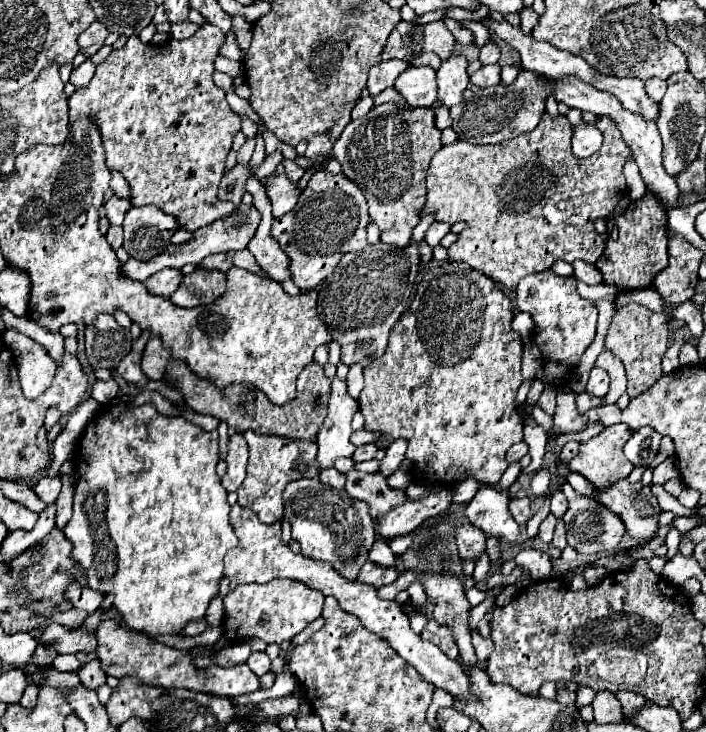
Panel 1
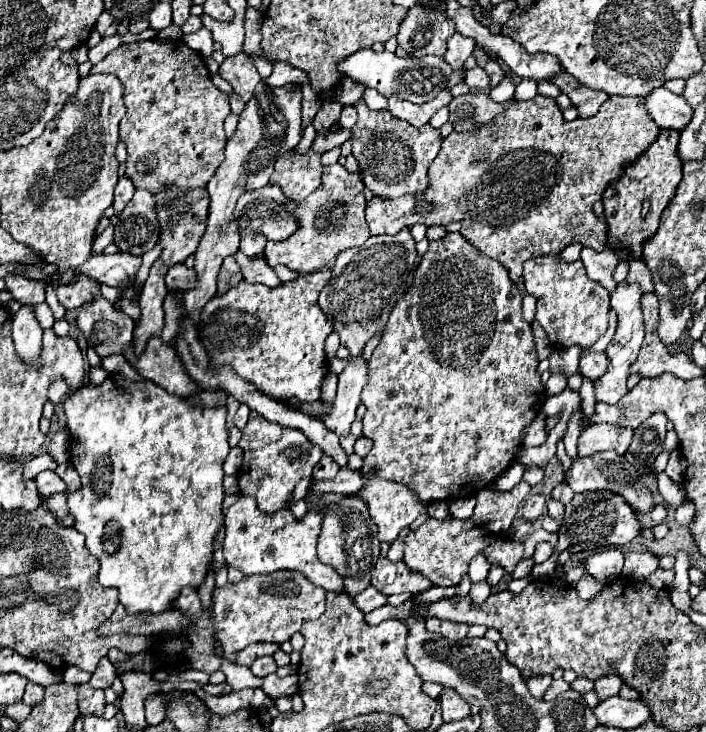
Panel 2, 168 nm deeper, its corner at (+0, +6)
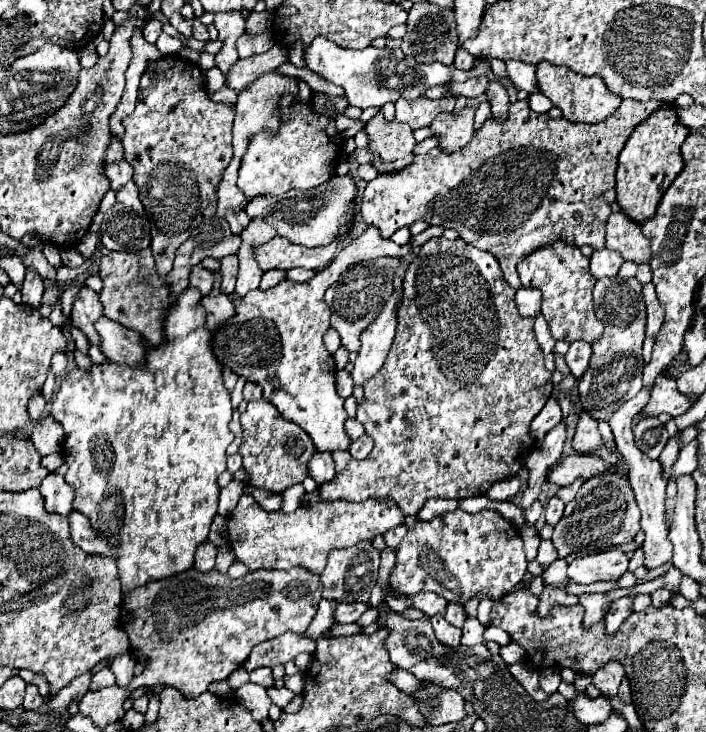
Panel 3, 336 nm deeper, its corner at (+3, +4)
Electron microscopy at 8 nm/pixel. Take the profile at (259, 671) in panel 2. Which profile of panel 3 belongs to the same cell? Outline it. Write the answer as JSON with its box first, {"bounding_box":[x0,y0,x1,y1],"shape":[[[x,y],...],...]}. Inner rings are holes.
{"bounding_box":[249,667,275,687],"shape":[[[257,667],[249,675],[251,675],[251,681],[257,683],[257,685],[261,685],[261,687],[271,687],[273,681],[275,681],[271,669],[267,669],[267,667]]]}

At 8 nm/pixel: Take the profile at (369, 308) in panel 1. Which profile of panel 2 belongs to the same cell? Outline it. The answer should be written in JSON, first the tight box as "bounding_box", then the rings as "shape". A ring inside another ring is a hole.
{"bounding_box":[320,229,416,357],"shape":[[[402,229],[392,237],[370,237],[362,247],[346,249],[336,257],[332,279],[320,293],[320,307],[330,317],[334,329],[340,333],[342,345],[350,349],[352,357],[360,355],[368,339],[386,327],[390,311],[412,283],[414,261],[416,241],[410,229]]]}

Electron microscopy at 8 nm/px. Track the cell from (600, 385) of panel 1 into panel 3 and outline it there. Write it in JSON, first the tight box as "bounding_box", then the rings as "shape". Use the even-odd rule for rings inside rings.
{"bounding_box":[565,341,591,379],"shape":[[[575,341],[571,343],[567,355],[565,355],[565,361],[571,369],[571,373],[579,379],[583,377],[585,369],[589,367],[589,361],[591,361],[591,345],[589,343],[583,343],[583,341]]]}

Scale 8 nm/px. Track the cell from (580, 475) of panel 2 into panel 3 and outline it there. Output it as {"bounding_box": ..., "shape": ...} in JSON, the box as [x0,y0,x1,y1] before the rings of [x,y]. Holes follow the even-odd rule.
{"bounding_box":[547,455,615,487],"shape":[[[569,455],[565,459],[561,459],[549,473],[547,479],[559,487],[563,485],[571,485],[575,479],[591,479],[599,473],[615,473],[615,467],[609,465],[603,457],[599,455]]]}

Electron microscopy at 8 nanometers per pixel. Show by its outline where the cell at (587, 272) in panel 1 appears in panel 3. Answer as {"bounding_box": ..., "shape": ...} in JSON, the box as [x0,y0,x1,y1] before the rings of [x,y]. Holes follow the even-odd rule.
{"bounding_box":[591,249,623,279],"shape":[[[601,249],[601,251],[593,251],[593,255],[591,255],[591,275],[595,279],[617,275],[621,265],[623,265],[623,259],[615,251]]]}

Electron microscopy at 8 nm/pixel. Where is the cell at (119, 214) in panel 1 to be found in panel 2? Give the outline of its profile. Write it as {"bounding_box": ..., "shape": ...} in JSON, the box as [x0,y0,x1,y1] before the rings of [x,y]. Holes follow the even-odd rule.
{"bounding_box":[114,175,134,213],"shape":[[[124,175],[124,177],[120,177],[120,181],[118,181],[118,185],[116,185],[116,193],[114,193],[114,211],[116,213],[120,213],[124,207],[126,207],[126,203],[132,199],[132,195],[134,195],[134,185],[132,185],[132,179],[128,177],[128,175]]]}

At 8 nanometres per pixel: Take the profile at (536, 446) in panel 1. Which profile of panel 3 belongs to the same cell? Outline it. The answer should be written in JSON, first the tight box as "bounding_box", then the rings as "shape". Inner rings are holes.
{"bounding_box":[419,499,459,521],"shape":[[[431,499],[423,505],[423,509],[419,511],[419,519],[427,521],[427,519],[435,519],[441,517],[443,513],[455,511],[459,509],[459,501],[447,501],[447,499]]]}

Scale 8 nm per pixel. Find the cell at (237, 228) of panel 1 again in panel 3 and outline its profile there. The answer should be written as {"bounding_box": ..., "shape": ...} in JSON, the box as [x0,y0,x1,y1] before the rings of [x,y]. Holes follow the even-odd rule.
{"bounding_box":[247,175,359,247],"shape":[[[349,175],[337,177],[335,185],[319,185],[317,189],[309,191],[289,191],[285,195],[257,195],[249,201],[247,205],[247,215],[251,219],[261,217],[267,221],[277,235],[289,239],[295,245],[305,245],[305,247],[315,247],[315,245],[325,245],[333,241],[333,237],[339,233],[339,225],[347,221],[347,211],[349,203],[359,197],[357,181]]]}

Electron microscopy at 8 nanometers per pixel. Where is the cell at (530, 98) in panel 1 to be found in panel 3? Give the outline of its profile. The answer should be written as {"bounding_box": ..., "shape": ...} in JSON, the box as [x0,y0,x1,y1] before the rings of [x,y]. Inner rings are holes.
{"bounding_box":[431,105,477,151],"shape":[[[473,105],[473,107],[463,107],[459,115],[451,111],[450,113],[439,113],[439,117],[435,117],[431,131],[433,135],[441,135],[441,141],[439,141],[441,149],[455,151],[467,145],[467,141],[471,141],[475,109],[477,107]]]}

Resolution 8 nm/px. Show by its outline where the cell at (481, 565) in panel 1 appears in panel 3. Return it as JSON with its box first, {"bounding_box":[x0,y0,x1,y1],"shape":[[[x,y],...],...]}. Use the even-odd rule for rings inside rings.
{"bounding_box":[463,617,483,645],"shape":[[[467,617],[463,625],[463,641],[467,645],[477,645],[483,643],[483,625],[475,617]]]}

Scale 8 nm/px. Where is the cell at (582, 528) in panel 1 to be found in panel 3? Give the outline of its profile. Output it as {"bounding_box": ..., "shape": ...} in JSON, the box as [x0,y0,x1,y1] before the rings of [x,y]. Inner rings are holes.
{"bounding_box":[551,473,639,559],"shape":[[[607,473],[591,477],[591,481],[585,481],[581,485],[575,499],[565,505],[565,513],[555,525],[551,541],[557,549],[559,559],[571,559],[583,553],[591,553],[595,549],[631,543],[639,529],[639,507],[635,505],[629,481],[619,473]]]}

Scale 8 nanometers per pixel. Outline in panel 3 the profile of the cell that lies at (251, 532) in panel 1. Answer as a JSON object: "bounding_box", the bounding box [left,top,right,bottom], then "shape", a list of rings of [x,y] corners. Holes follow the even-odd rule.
{"bounding_box":[229,495,405,573],"shape":[[[241,495],[237,507],[231,511],[229,515],[229,545],[237,557],[237,561],[245,563],[249,567],[249,571],[257,571],[257,569],[291,569],[291,567],[305,567],[309,573],[321,573],[327,553],[335,547],[343,547],[347,545],[347,533],[357,533],[357,543],[365,541],[365,539],[373,539],[377,535],[383,535],[385,531],[401,525],[405,519],[405,515],[401,513],[401,509],[395,505],[395,501],[391,497],[383,497],[383,499],[375,499],[369,497],[367,501],[361,503],[351,503],[351,501],[321,501],[319,505],[313,505],[311,509],[303,509],[299,507],[293,513],[285,513],[285,511],[275,511],[269,513],[263,507],[259,507],[259,503],[251,497],[251,495]]]}

